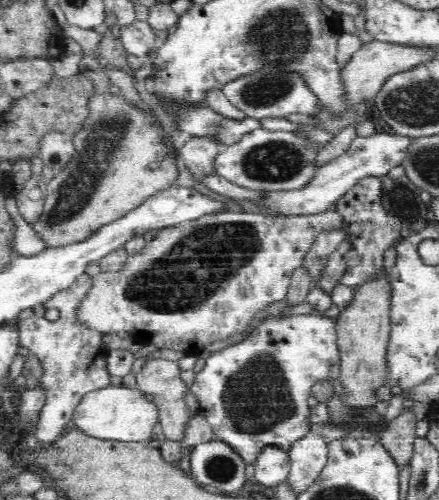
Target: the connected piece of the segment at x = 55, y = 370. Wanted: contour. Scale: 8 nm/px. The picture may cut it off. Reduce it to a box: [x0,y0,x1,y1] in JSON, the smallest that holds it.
[18,273,111,445]

